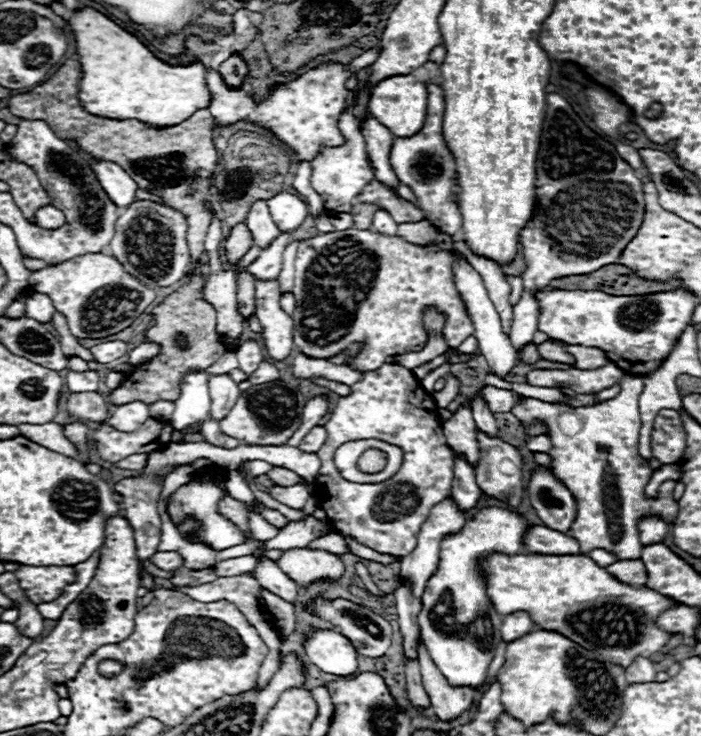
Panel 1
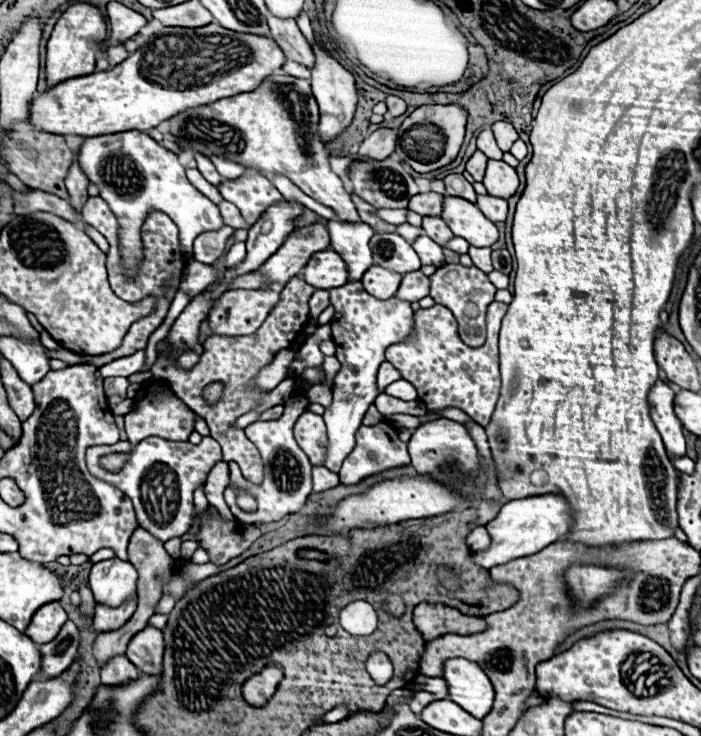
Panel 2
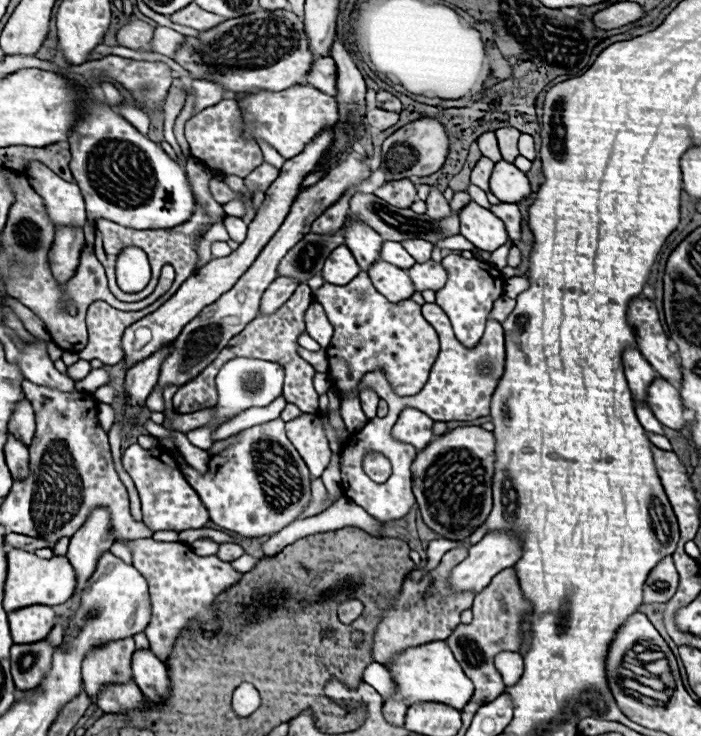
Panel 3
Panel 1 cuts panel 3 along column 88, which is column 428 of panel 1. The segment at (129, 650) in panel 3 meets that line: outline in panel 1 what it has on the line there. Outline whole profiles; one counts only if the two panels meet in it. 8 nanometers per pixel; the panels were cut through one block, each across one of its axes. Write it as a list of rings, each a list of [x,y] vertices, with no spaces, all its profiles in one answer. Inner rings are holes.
[[[418,642],[418,662],[420,662],[420,672],[422,672],[422,682],[424,688],[430,696],[430,704],[440,720],[452,720],[460,716],[462,712],[468,710],[472,704],[474,690],[470,686],[452,686],[448,680],[442,676],[442,672],[436,668],[432,658],[428,656],[428,650],[422,642]]]

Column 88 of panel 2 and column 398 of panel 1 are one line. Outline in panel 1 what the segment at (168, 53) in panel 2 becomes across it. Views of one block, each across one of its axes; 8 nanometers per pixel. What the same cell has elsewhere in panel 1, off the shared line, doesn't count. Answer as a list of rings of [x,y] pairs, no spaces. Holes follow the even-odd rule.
[[[398,74],[398,76],[390,76],[390,78],[382,80],[380,84],[376,84],[372,88],[368,108],[370,108],[372,116],[376,116],[376,120],[380,120],[380,124],[384,124],[394,136],[408,138],[414,132],[418,132],[424,124],[426,100],[428,100],[426,84],[418,82],[412,74]]]

